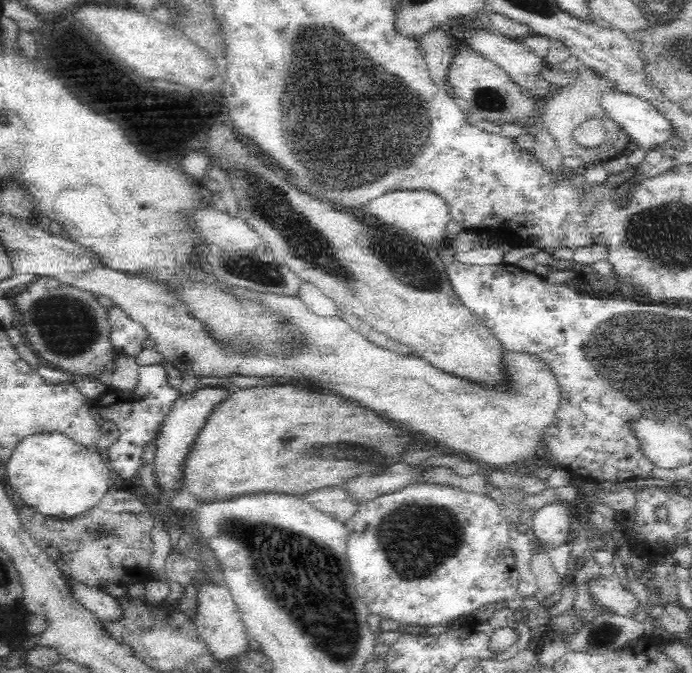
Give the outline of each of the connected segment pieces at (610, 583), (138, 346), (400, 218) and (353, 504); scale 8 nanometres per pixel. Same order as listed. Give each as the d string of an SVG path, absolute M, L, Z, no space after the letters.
M598 576L597 579L589 585L592 588L592 597L598 601L600 605L604 605L614 611L615 615L626 616L632 618L638 613L640 608L640 600L637 600L635 592L630 588L622 586L616 577L607 580Z
M118 305L109 308L113 332L111 339L117 350L123 354L136 356L144 350L144 342L150 338L149 330L141 323L132 320Z
M422 188L388 190L382 196L368 201L364 212L374 220L384 223L386 226L410 238L419 239L430 246L434 245L439 248L444 248L447 244L446 227L450 219L452 219L450 206L434 190L422 190Z
M340 486L308 491L297 497L343 523L356 512L358 503L346 495Z

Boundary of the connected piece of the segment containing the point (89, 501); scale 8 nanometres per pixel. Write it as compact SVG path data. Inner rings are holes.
M58 432L48 434L32 434L28 438L22 438L10 460L6 462L6 482L12 486L12 490L22 498L16 498L17 502L24 502L38 512L56 518L72 518L76 514L82 514L84 510L92 508L100 502L100 498L109 491L112 484L116 484L113 471L106 462L105 454L98 449L88 448L81 444L74 444L68 436Z

